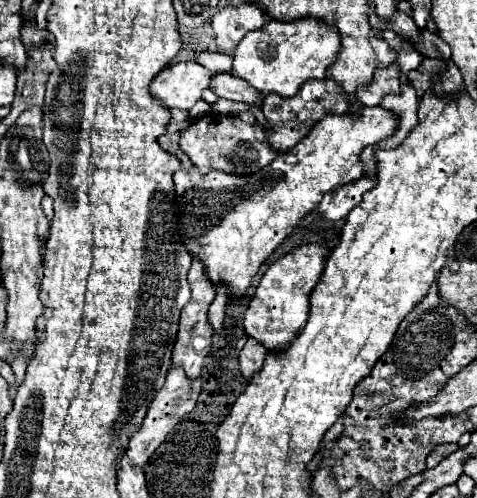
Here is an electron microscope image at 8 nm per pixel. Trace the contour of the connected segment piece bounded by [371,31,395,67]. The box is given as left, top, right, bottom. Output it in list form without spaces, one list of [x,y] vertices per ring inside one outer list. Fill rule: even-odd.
[[[371,31],[371,47],[375,49],[377,61],[383,67],[389,67],[395,61],[395,51],[383,41],[383,37],[379,37],[375,31]]]

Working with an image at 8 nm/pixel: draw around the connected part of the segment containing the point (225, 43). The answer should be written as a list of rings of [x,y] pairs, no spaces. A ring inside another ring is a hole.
[[[227,5],[213,17],[213,31],[217,47],[231,53],[245,33],[261,29],[265,25],[265,13],[259,5]]]

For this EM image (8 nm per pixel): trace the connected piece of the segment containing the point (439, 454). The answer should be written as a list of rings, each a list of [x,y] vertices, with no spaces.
[[[439,445],[439,447],[435,447],[433,453],[427,457],[427,467],[435,467],[441,459],[445,459],[447,455],[451,455],[453,453],[453,447],[455,445]]]

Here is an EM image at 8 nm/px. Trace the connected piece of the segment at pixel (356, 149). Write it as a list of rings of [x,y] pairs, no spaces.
[[[381,105],[363,107],[363,117],[357,119],[347,115],[323,117],[311,129],[311,133],[303,141],[299,141],[299,145],[295,145],[295,149],[287,151],[287,155],[279,155],[271,165],[267,165],[253,177],[239,177],[221,171],[209,171],[207,175],[201,175],[197,167],[179,169],[173,175],[173,181],[177,189],[177,225],[185,247],[191,251],[191,255],[199,257],[205,263],[207,275],[215,285],[219,283],[219,279],[225,279],[231,297],[245,293],[259,265],[295,229],[301,217],[307,215],[323,199],[327,191],[363,177],[365,171],[363,163],[359,161],[361,151],[367,145],[391,137],[395,129],[399,129],[399,117],[395,117],[389,109],[383,109]]]

